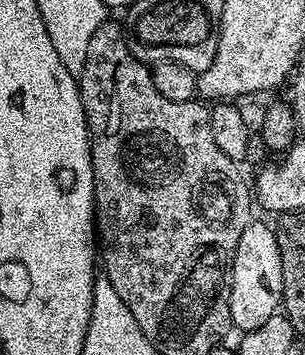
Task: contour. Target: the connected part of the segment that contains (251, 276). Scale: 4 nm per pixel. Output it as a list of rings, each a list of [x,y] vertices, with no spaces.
[[[258,219],[250,220],[249,226],[239,235],[239,247],[233,260],[233,278],[231,279],[231,319],[232,328],[241,329],[242,334],[255,327],[263,327],[271,315],[282,308],[283,295],[283,259],[279,251],[277,235],[272,224],[264,225]]]

